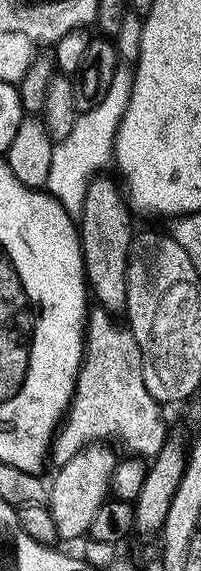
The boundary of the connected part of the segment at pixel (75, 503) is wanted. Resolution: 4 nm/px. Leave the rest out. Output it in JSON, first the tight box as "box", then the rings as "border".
{"box":[47,445,119,540],"border":[[[94,445],[86,447],[71,461],[56,468],[57,476],[48,484],[49,502],[47,504],[52,520],[55,521],[58,540],[81,539],[89,535],[92,522],[99,509],[111,495],[113,471],[119,462],[119,455],[112,446]]]}

